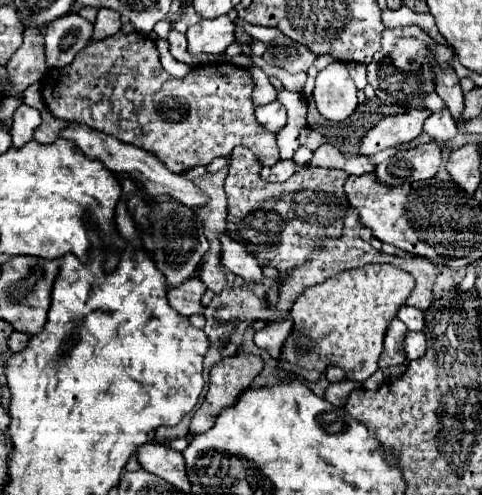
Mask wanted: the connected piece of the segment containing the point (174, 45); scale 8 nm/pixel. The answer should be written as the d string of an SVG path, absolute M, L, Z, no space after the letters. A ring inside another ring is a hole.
M169 30L169 46L171 46L171 54L175 60L183 62L183 64L189 64L189 66L199 66L205 62L203 56L193 56L187 52L187 38L185 34L177 32L177 30Z

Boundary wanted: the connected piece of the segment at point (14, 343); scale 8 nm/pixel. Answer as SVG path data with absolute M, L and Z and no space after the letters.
M13 332L13 334L9 336L9 350L11 350L11 352L19 352L19 350L23 350L23 348L27 346L27 342L29 342L29 336L27 336L27 334L23 334L23 332Z

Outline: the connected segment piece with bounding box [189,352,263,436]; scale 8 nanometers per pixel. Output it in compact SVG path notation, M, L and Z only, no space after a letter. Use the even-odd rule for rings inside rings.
M239 352L235 356L229 356L229 358L223 358L219 360L213 368L211 368L211 380L209 380L209 390L207 390L207 396L205 396L205 402L199 406L199 410L193 414L191 418L191 426L189 426L189 434L203 434L207 432L213 424L215 424L215 418L219 416L221 410L225 408L231 408L237 398L251 386L251 382L255 380L255 376L261 372L263 368L263 360L259 356L253 356L253 354L245 354L245 352Z

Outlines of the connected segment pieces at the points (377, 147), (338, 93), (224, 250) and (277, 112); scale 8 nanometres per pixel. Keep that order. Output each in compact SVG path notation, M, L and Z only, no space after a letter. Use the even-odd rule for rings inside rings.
M409 110L405 114L387 116L379 124L375 124L367 134L361 138L359 154L373 156L389 146L399 146L415 140L421 134L423 120L429 116L429 110Z
M333 62L315 78L313 98L323 118L341 122L357 108L357 88L343 62Z
M227 232L219 234L221 242L221 264L231 270L233 274L241 276L247 282L261 282L265 280L259 262L255 262L255 256L239 242L235 242Z
M271 102L267 106L259 106L255 110L255 116L257 116L257 122L265 130L271 130L271 132L279 132L287 122L287 110L281 102Z

